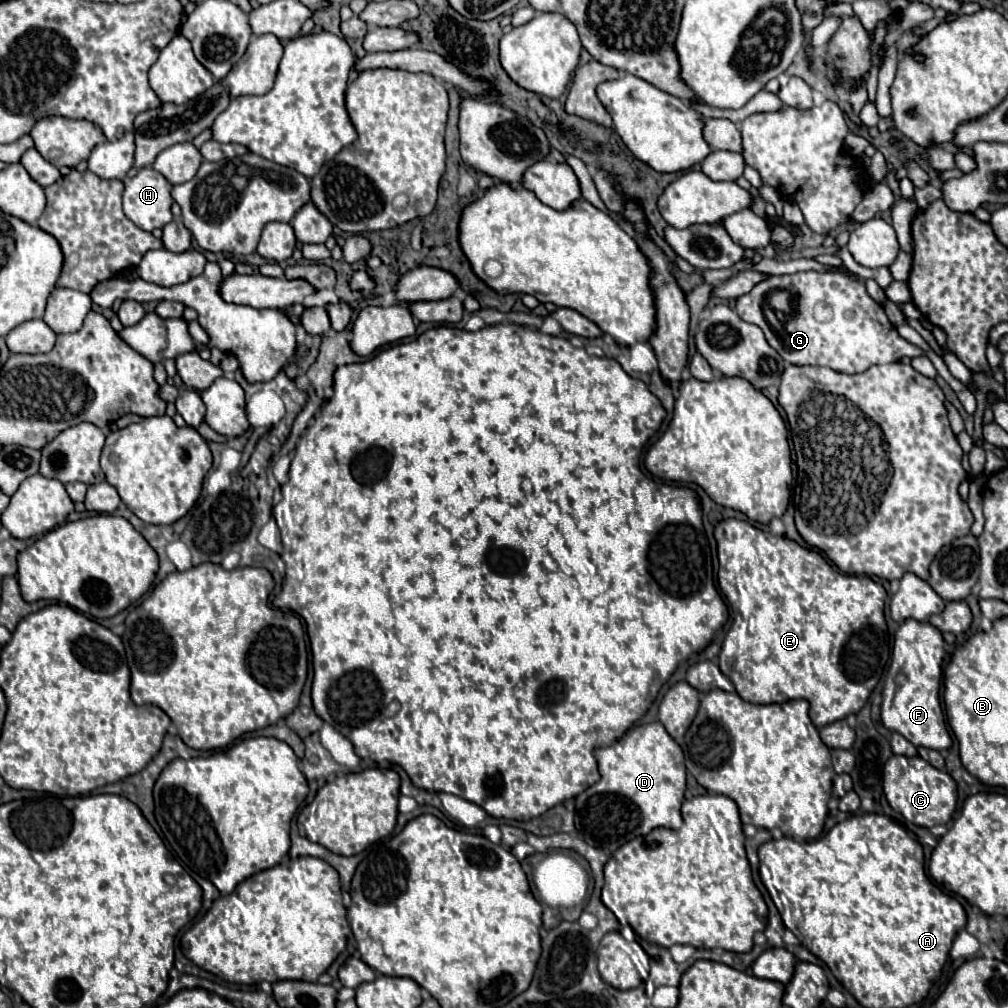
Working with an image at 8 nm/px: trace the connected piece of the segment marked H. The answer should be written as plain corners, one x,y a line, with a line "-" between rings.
153,167
139,169
125,181
123,211
143,231
163,229
171,215
171,183

